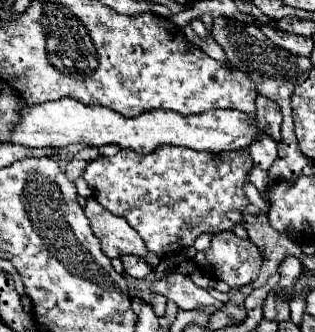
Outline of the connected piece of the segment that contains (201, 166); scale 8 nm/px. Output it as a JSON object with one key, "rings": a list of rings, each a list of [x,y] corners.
{"rings":[[[170,145],[158,147],[152,153],[122,149],[112,157],[100,155],[88,161],[82,171],[82,179],[90,185],[90,189],[94,191],[94,199],[104,209],[128,221],[128,225],[144,239],[148,251],[164,257],[176,255],[194,245],[200,233],[220,233],[240,223],[240,213],[248,205],[248,199],[242,193],[242,185],[246,183],[246,173],[252,169],[252,159],[248,157],[246,149],[240,149],[236,153],[222,153],[218,157],[220,161],[216,163],[210,153],[198,153],[194,149],[180,149]]]}

